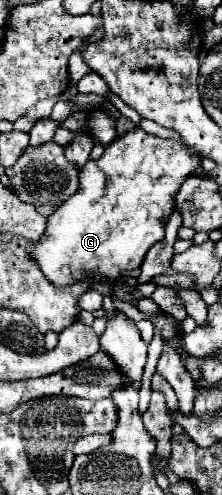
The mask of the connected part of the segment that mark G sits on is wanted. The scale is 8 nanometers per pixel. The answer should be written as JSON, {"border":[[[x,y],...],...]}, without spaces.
{"border":[[[135,129],[135,131],[131,131],[131,133],[127,133],[127,135],[119,137],[119,139],[115,139],[113,143],[105,145],[105,151],[103,151],[101,159],[97,159],[97,161],[87,161],[87,163],[85,163],[85,167],[83,167],[81,173],[79,173],[79,189],[77,189],[77,193],[75,193],[73,197],[69,197],[59,209],[55,209],[55,213],[47,219],[47,229],[45,229],[43,237],[41,237],[35,245],[27,247],[25,251],[31,255],[33,261],[37,261],[37,265],[39,265],[41,271],[43,271],[43,275],[45,275],[55,287],[69,287],[69,285],[79,283],[79,281],[119,281],[121,275],[127,275],[129,271],[139,269],[141,263],[143,263],[145,253],[147,253],[155,243],[159,243],[159,241],[163,239],[163,233],[165,233],[165,217],[173,211],[173,195],[177,193],[177,187],[181,187],[181,183],[185,181],[185,177],[187,177],[193,169],[197,169],[199,165],[201,165],[201,159],[199,159],[199,157],[191,157],[191,155],[187,153],[185,145],[175,143],[175,141],[171,141],[171,139],[161,139],[161,137],[155,137],[155,135],[147,135],[147,133],[143,133],[141,129]]]}

